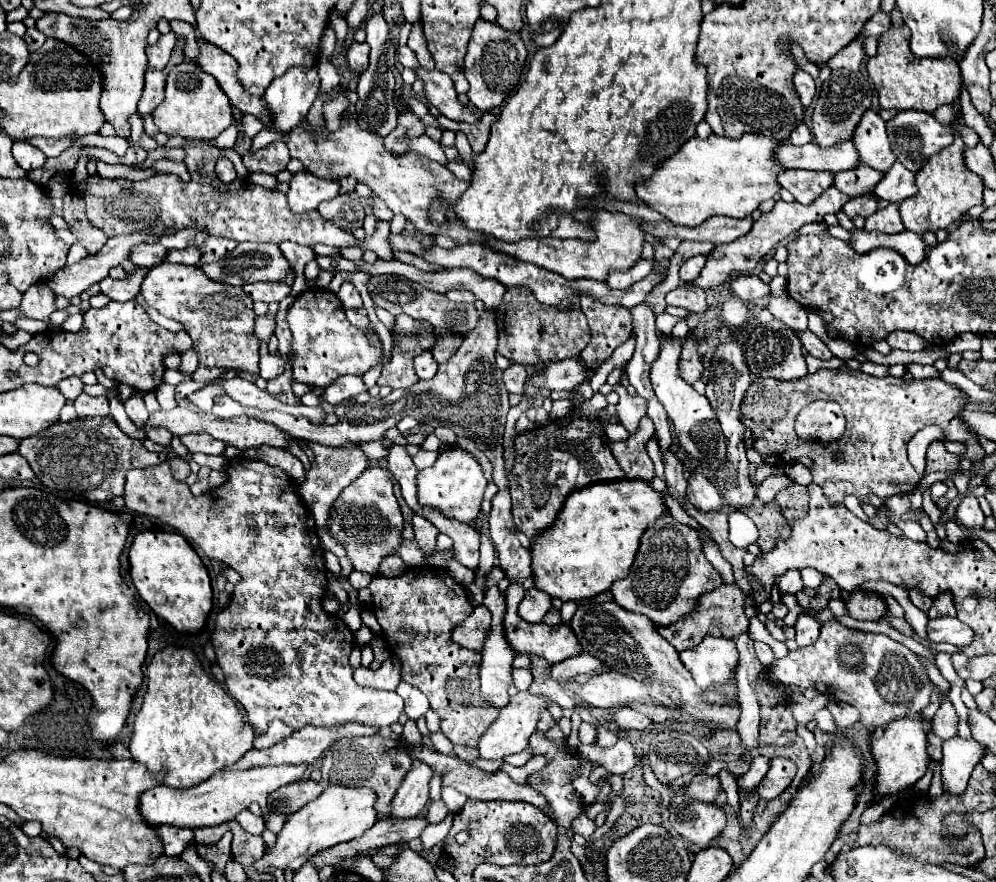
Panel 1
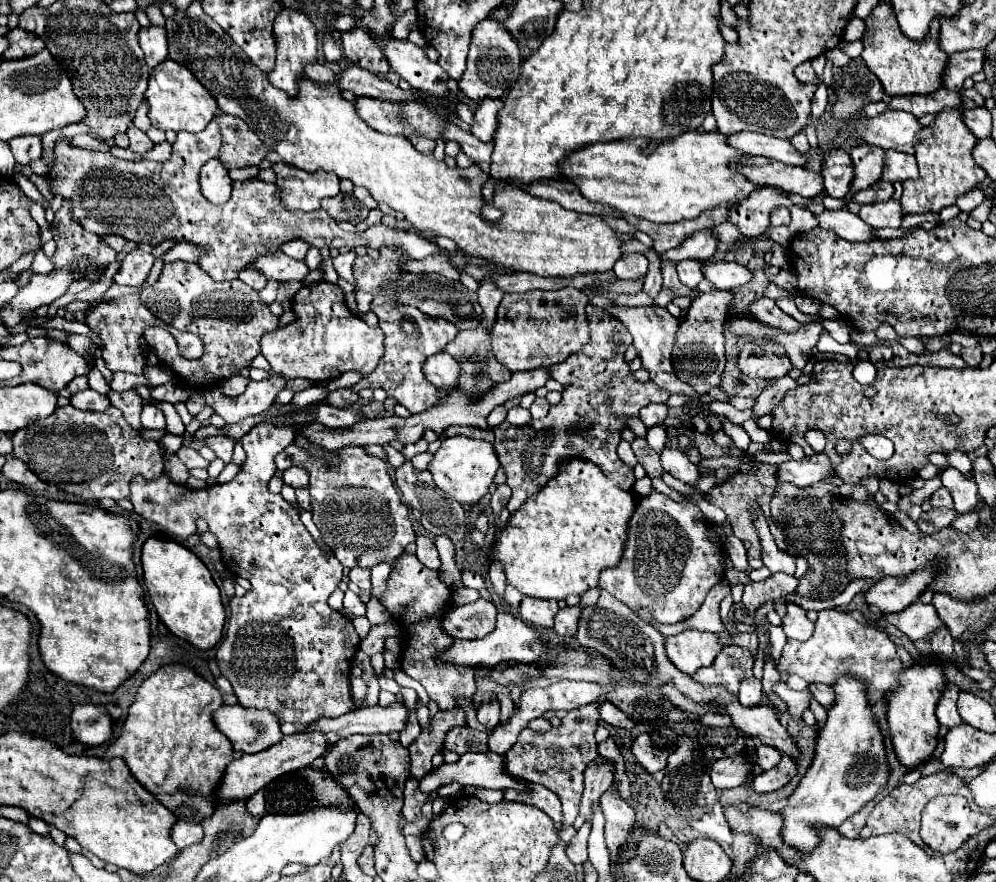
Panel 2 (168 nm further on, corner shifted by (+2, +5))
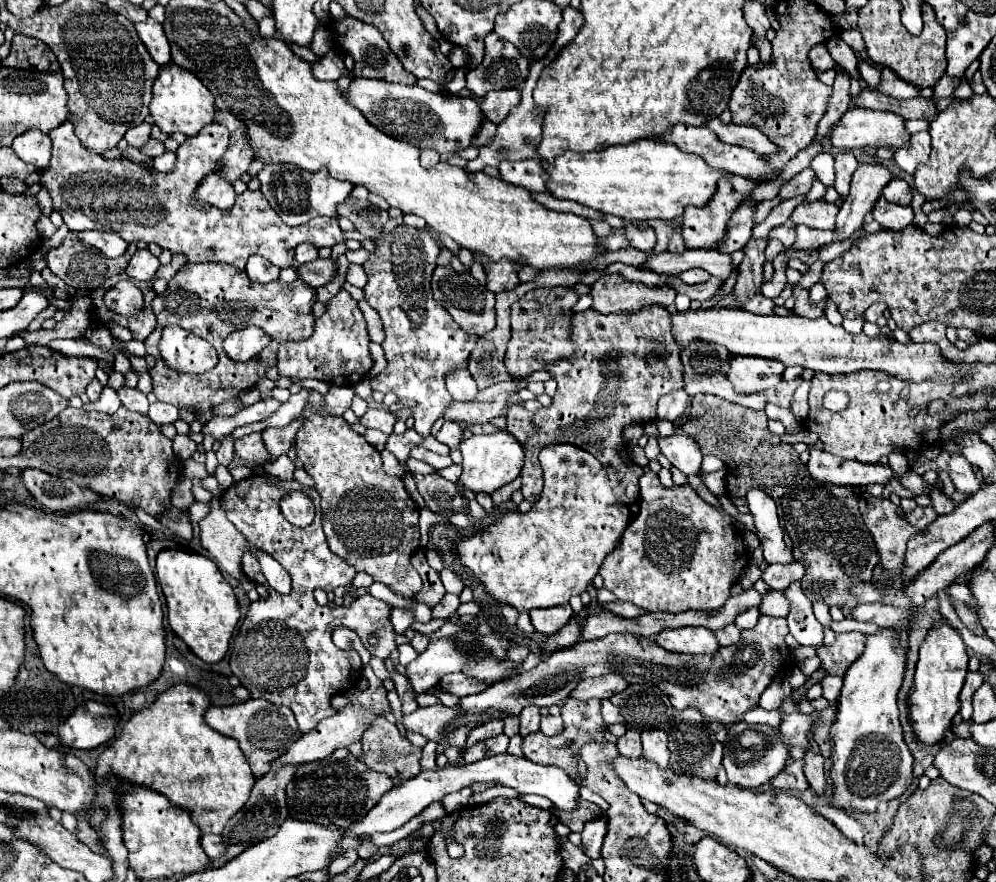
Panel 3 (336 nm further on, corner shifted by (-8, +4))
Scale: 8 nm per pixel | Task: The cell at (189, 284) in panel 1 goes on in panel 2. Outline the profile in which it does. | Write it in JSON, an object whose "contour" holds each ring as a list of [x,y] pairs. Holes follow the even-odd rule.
{"contour":[[[179,260],[163,266],[157,282],[145,286],[145,290],[141,292],[141,302],[149,310],[157,310],[157,318],[161,318],[163,322],[169,322],[177,330],[195,332],[203,340],[205,352],[199,360],[179,360],[179,364],[171,364],[171,360],[181,358],[179,346],[171,332],[163,326],[157,326],[157,330],[145,330],[143,334],[165,368],[177,372],[181,380],[197,390],[217,385],[219,380],[225,380],[229,374],[239,374],[241,368],[249,366],[251,360],[259,354],[259,340],[263,338],[263,334],[275,330],[279,322],[279,318],[269,312],[267,304],[259,302],[259,294],[253,288],[245,286],[241,280],[217,282],[209,274],[205,274],[201,266]]]}

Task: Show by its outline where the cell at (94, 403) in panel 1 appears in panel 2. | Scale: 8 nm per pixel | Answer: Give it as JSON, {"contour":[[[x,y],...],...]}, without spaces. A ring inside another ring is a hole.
{"contour":[[[83,390],[83,392],[77,392],[75,396],[71,396],[71,406],[79,408],[79,410],[95,410],[95,412],[101,412],[105,408],[109,408],[109,398],[95,392],[95,390]]]}

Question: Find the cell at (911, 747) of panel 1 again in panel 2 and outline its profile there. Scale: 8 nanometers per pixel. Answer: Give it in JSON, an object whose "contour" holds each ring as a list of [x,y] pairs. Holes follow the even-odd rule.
{"contour":[[[913,666],[903,670],[899,674],[899,686],[893,690],[893,696],[889,698],[889,710],[887,710],[887,724],[889,724],[889,734],[893,742],[893,750],[897,760],[907,768],[913,770],[919,764],[927,762],[937,748],[937,732],[939,732],[939,722],[935,716],[935,706],[945,690],[945,674],[937,666]]]}

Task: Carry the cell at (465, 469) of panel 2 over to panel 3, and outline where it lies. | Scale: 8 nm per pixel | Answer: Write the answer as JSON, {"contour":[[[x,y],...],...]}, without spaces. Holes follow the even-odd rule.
{"contour":[[[497,431],[493,435],[471,435],[459,443],[459,451],[463,455],[463,473],[459,483],[469,487],[473,493],[493,493],[495,489],[517,479],[523,469],[523,445],[507,431]]]}

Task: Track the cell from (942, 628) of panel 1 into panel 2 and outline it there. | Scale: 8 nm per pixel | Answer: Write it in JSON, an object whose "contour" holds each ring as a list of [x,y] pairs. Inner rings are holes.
{"contour":[[[921,602],[911,604],[909,608],[897,614],[885,614],[883,618],[889,620],[889,624],[893,624],[895,628],[899,628],[913,642],[945,628],[941,618],[937,616],[937,610],[931,604],[921,604]]]}

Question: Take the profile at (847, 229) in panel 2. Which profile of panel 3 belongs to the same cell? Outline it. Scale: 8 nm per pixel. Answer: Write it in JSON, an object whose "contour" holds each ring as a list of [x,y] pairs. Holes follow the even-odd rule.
{"contour":[[[805,201],[795,207],[791,219],[793,223],[803,223],[813,229],[833,229],[837,217],[837,205],[831,205],[827,201]]]}

